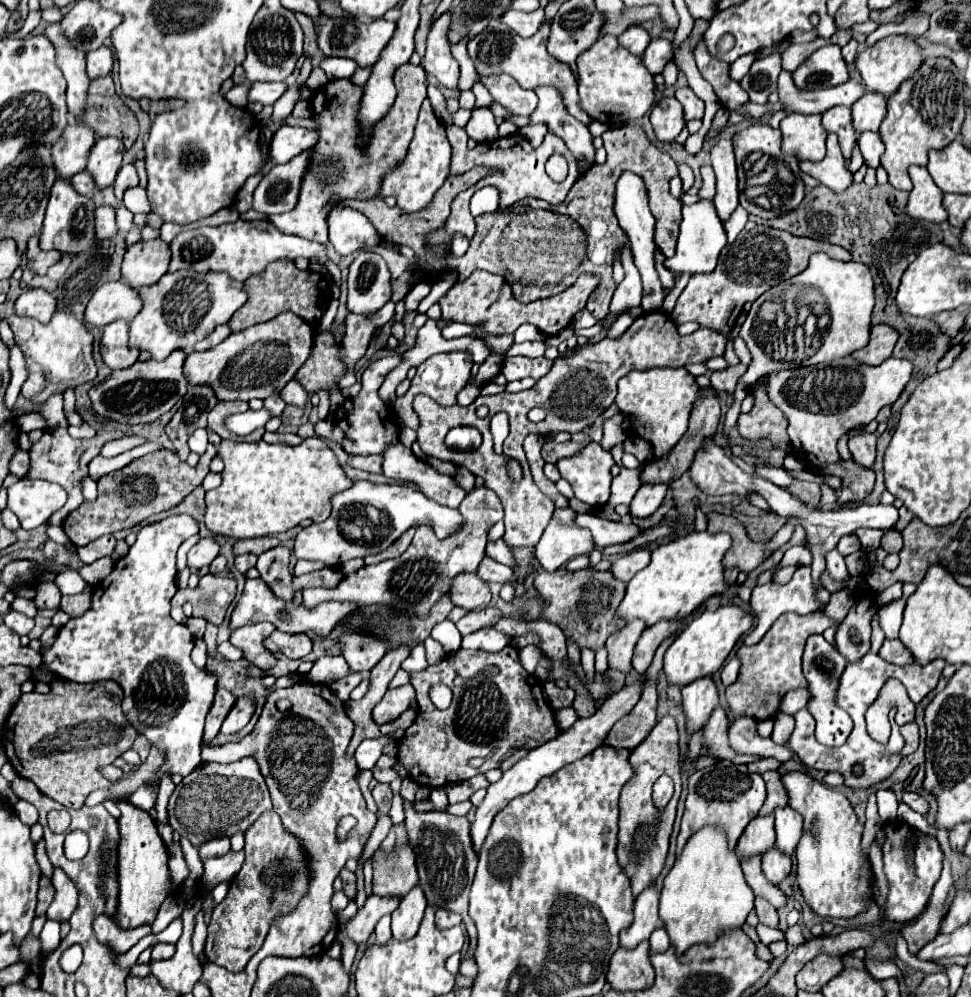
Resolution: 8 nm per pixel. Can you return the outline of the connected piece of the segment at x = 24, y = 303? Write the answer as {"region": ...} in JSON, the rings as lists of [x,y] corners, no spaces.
{"region":[[[27,290],[15,300],[15,314],[35,318],[41,324],[49,322],[55,312],[55,298],[45,290]]]}

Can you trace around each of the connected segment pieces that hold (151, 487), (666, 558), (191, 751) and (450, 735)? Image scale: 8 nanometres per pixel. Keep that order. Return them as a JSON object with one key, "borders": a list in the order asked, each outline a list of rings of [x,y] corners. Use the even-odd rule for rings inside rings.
{"borders":[[[[209,444],[199,464],[191,468],[187,462],[181,462],[173,452],[157,450],[153,454],[147,454],[143,458],[129,462],[121,470],[105,474],[103,478],[97,480],[97,488],[99,488],[97,500],[89,504],[81,504],[77,510],[73,510],[67,516],[67,520],[63,522],[65,534],[71,538],[75,546],[85,546],[103,534],[113,534],[117,530],[131,528],[147,520],[151,514],[173,508],[175,504],[183,500],[183,496],[187,496],[195,486],[203,482],[203,478],[209,472],[209,462],[215,456],[215,452],[217,448]]],[[[691,532],[683,538],[661,544],[651,552],[651,562],[647,568],[639,570],[635,578],[627,584],[625,598],[617,608],[617,618],[631,622],[635,618],[643,620],[647,626],[653,626],[661,620],[683,620],[687,618],[699,604],[715,594],[723,594],[727,588],[736,589],[737,596],[748,602],[752,589],[736,582],[727,584],[723,580],[721,560],[731,546],[731,536],[725,532],[709,534],[709,532]]],[[[189,514],[145,524],[129,554],[117,560],[109,578],[95,586],[91,608],[83,616],[71,618],[57,632],[53,654],[43,654],[41,664],[63,680],[121,682],[125,692],[123,714],[163,754],[163,766],[155,772],[155,778],[141,784],[129,798],[131,804],[147,812],[155,806],[155,790],[165,774],[187,776],[201,764],[203,722],[215,696],[215,676],[199,670],[189,658],[193,634],[169,616],[169,600],[177,592],[177,548],[197,532],[199,522]]],[[[505,646],[495,654],[461,648],[447,654],[439,664],[413,674],[411,684],[417,690],[417,718],[397,742],[397,758],[419,786],[437,788],[469,780],[475,774],[499,768],[501,758],[507,758],[505,754],[513,754],[519,748],[533,750],[561,734],[553,710],[543,696],[541,680],[521,666],[515,646]],[[489,664],[499,668],[499,674],[491,678],[493,682],[471,678]],[[457,676],[461,676],[461,682],[457,682]],[[435,684],[447,684],[453,690],[453,702],[447,710],[435,708],[429,698],[429,690]],[[495,748],[499,750],[497,754],[493,754]],[[471,758],[483,758],[481,768],[469,768],[467,762]]]]}

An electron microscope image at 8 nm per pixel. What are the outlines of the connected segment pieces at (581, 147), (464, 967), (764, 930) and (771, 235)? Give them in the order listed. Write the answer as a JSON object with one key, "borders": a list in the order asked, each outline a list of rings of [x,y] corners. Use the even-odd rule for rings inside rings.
{"borders":[[[[539,86],[537,110],[531,114],[529,124],[545,124],[551,134],[557,134],[575,158],[583,158],[587,164],[595,164],[593,136],[585,124],[567,114],[563,100],[555,88]]],[[[469,952],[465,954],[465,960],[461,962],[461,974],[465,976],[465,978],[477,978],[477,964],[475,964],[475,960],[469,956]]],[[[759,924],[759,926],[757,926],[757,934],[759,934],[759,938],[761,938],[761,942],[763,942],[765,946],[769,946],[769,944],[773,944],[773,942],[777,942],[777,940],[785,940],[785,932],[781,932],[781,930],[777,930],[777,928],[769,928],[769,926],[765,926],[765,924]]],[[[759,224],[749,232],[741,232],[735,242],[727,244],[721,250],[713,272],[691,276],[689,284],[681,292],[671,312],[671,318],[675,324],[685,324],[689,320],[695,320],[699,322],[701,328],[717,330],[719,334],[731,334],[735,320],[741,314],[745,302],[757,300],[763,292],[777,286],[781,280],[787,280],[799,274],[801,270],[805,270],[809,256],[815,252],[825,252],[841,262],[851,260],[851,254],[841,246],[833,246],[811,238],[799,238],[785,230],[777,230],[765,224]]]]}

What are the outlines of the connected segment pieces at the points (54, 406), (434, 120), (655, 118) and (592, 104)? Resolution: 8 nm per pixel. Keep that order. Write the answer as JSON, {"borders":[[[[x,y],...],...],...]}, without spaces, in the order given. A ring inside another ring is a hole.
{"borders":[[[[57,394],[57,396],[51,396],[45,404],[43,404],[43,410],[41,410],[43,418],[47,420],[47,426],[49,428],[67,428],[69,422],[63,414],[63,394]]],[[[421,104],[419,120],[415,126],[413,142],[409,144],[407,158],[397,166],[395,172],[387,174],[381,186],[381,196],[395,196],[397,208],[405,212],[417,212],[429,206],[435,192],[443,186],[445,178],[449,176],[449,162],[451,162],[451,146],[445,138],[445,124],[435,116],[431,104]]],[[[661,98],[651,112],[651,124],[661,142],[673,142],[685,126],[681,104],[675,98]]],[[[599,38],[579,60],[579,106],[603,124],[643,118],[655,100],[655,80],[641,58],[617,44],[617,38]]]]}

